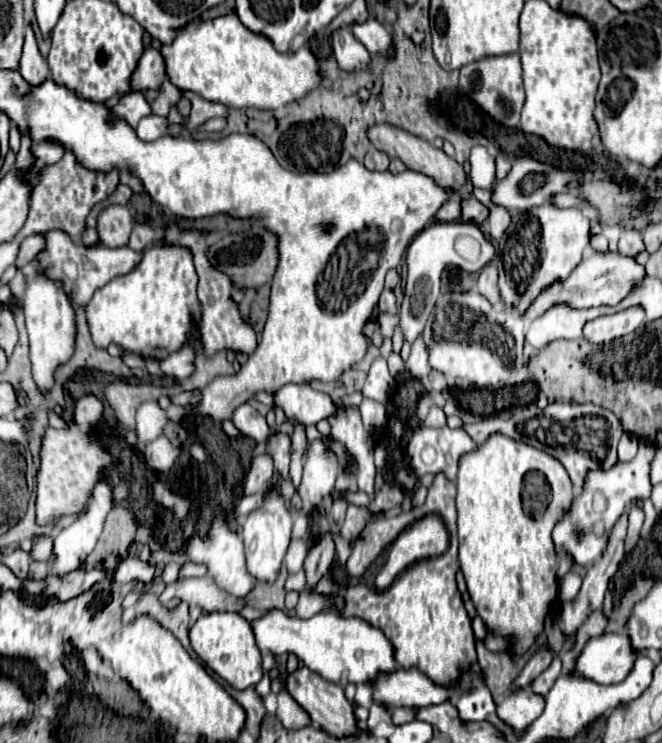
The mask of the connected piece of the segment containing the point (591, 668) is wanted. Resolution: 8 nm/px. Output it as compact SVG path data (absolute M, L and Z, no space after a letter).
M605 633L601 637L591 639L585 645L581 657L577 659L577 669L575 671L579 671L583 677L593 679L597 683L619 683L633 669L633 663L635 663L637 655L639 653L629 643L629 635L625 635L625 633Z

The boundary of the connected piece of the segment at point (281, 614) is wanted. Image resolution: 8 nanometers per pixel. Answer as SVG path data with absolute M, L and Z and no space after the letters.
M269 609L263 617L255 619L251 627L259 649L267 649L275 655L295 653L305 667L333 683L339 683L341 675L351 683L369 683L377 677L377 671L389 673L397 669L389 639L363 619L345 619L335 611L323 611L309 619L301 619L279 609Z

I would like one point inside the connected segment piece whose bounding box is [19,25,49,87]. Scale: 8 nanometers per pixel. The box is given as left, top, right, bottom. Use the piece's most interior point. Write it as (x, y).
(33, 67)

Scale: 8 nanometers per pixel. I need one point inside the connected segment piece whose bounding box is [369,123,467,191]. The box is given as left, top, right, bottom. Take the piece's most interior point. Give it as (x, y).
(418, 155)

